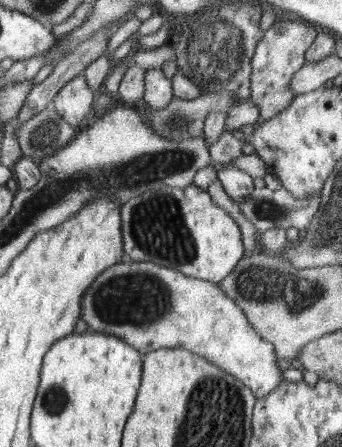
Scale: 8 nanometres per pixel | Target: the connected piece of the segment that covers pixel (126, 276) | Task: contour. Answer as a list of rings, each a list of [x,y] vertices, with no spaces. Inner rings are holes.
[[[129,259],[113,264],[113,267],[106,268],[86,291],[81,319],[88,324],[90,330],[116,336],[132,345],[137,352],[142,352],[144,356],[160,348],[184,348],[206,357],[206,360],[218,365],[218,368],[238,377],[258,399],[277,390],[283,380],[285,381],[277,366],[278,356],[274,346],[258,335],[237,301],[230,297],[220,284],[185,276],[176,269]]]

